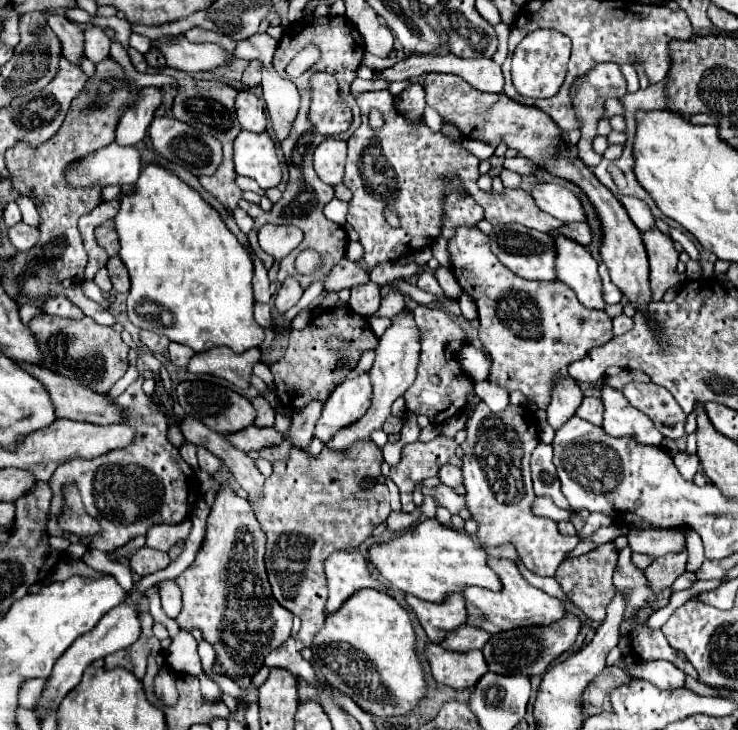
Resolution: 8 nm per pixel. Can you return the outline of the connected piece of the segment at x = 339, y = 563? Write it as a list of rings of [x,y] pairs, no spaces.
[[[335,551],[325,559],[323,567],[329,587],[329,599],[325,607],[327,613],[337,611],[337,607],[341,607],[341,603],[349,595],[353,595],[353,591],[359,591],[359,587],[373,587],[385,591],[385,585],[371,577],[365,557],[357,551]]]

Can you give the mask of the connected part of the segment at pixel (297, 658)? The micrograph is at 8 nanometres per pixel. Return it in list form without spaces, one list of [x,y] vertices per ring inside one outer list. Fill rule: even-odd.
[[[289,637],[281,647],[273,649],[267,657],[265,657],[265,665],[267,667],[283,667],[295,675],[299,675],[301,679],[305,679],[309,685],[313,685],[315,689],[321,689],[321,681],[315,675],[315,669],[309,661],[305,661],[301,657],[301,653],[295,647],[295,639]]]

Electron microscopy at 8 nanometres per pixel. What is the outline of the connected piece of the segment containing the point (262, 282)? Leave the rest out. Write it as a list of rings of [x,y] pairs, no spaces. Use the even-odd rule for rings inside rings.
[[[251,251],[251,259],[253,259],[253,267],[255,267],[255,275],[253,275],[253,293],[255,293],[255,301],[269,303],[269,301],[271,301],[271,291],[269,291],[267,269],[263,267],[263,261],[261,261],[253,251]]]

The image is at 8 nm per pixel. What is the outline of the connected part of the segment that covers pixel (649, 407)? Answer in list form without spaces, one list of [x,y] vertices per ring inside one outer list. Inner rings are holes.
[[[633,381],[623,387],[623,395],[635,409],[643,411],[667,439],[679,439],[685,435],[687,415],[665,387]]]

